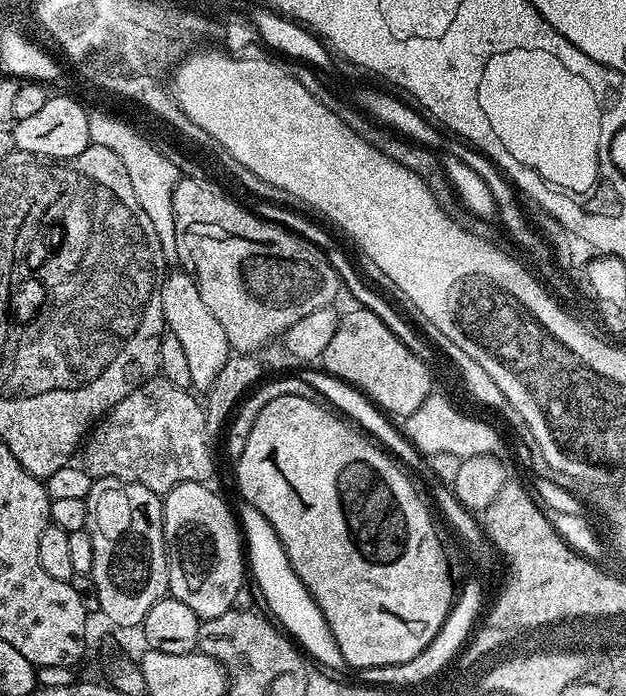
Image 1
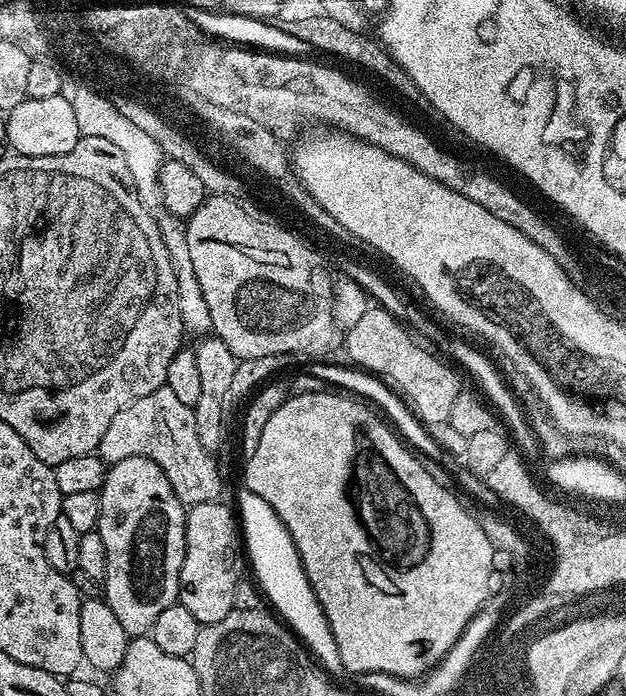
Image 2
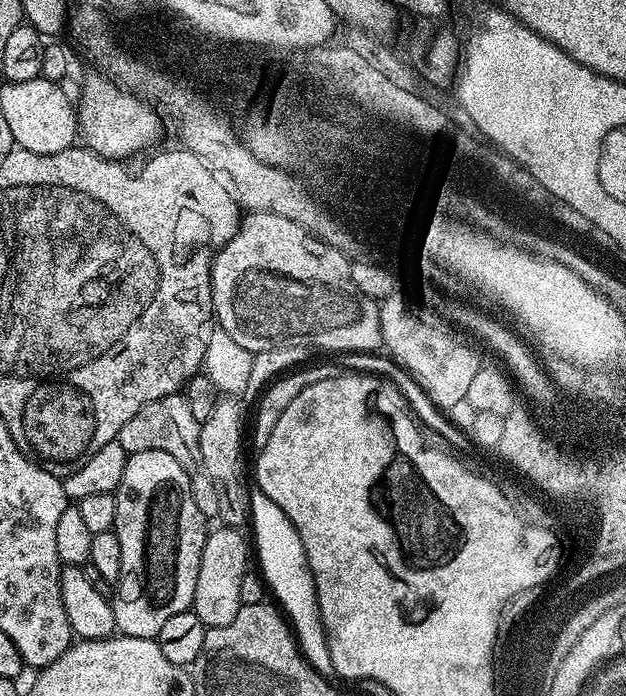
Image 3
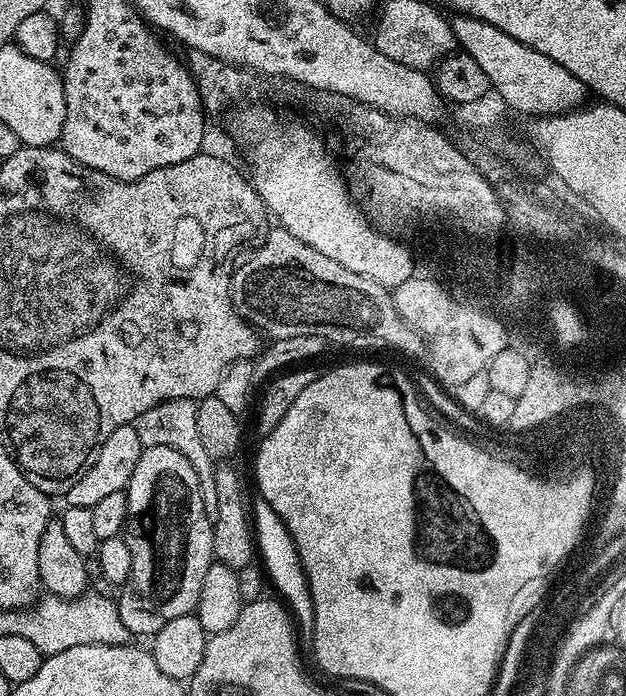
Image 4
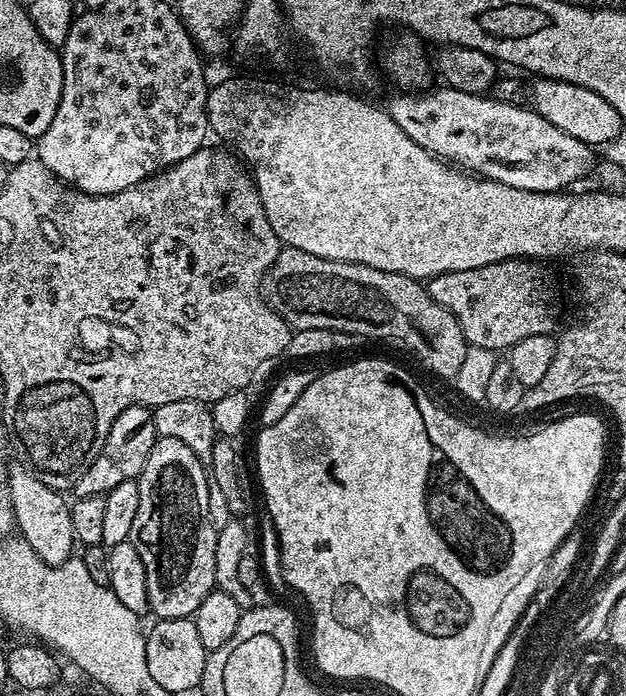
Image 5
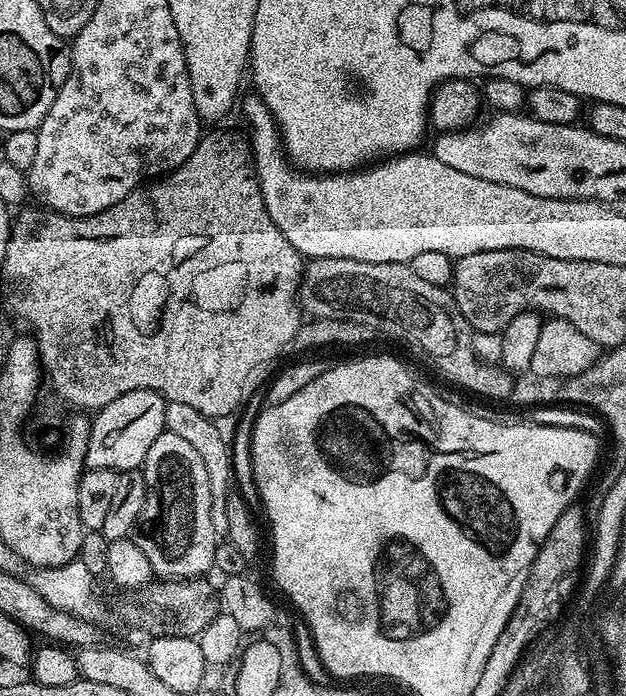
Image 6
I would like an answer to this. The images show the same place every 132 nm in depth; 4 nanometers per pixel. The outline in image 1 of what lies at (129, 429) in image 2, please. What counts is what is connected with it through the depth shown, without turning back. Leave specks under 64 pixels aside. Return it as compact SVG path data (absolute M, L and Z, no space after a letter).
M153 378L122 398L93 427L82 445L82 466L97 480L118 478L146 486L158 493L169 492L182 482L211 481L212 448L206 430L203 403L189 389Z

